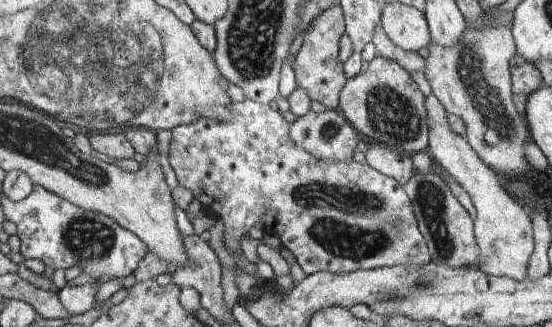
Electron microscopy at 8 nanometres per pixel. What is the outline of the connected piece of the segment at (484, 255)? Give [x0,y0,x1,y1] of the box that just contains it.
[427,96,534,281]

